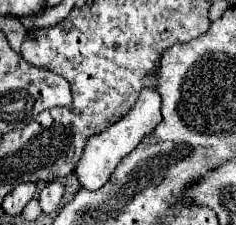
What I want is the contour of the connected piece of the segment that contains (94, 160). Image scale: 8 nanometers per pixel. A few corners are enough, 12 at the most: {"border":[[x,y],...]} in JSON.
{"border":[[144,88],[134,108],[86,142],[74,174],[98,190],[160,124],[160,96]]}

